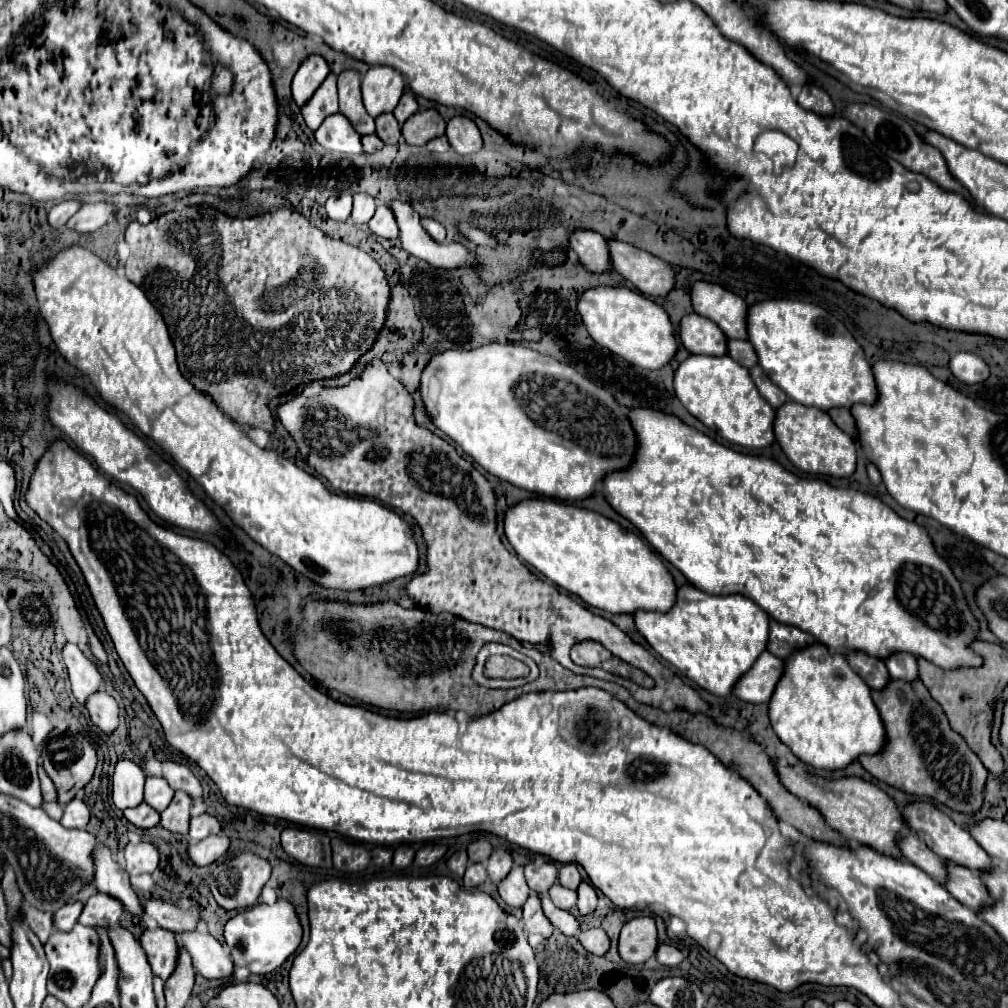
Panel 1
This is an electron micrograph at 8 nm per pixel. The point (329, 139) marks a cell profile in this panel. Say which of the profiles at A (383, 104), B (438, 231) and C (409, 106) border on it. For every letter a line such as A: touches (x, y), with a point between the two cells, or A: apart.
A: apart
B: apart
C: apart

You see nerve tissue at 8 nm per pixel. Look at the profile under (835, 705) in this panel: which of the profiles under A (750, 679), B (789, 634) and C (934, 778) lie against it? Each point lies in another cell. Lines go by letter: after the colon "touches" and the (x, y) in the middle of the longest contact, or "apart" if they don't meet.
A: touches (777, 681)
B: touches (798, 648)
C: touches (883, 727)

